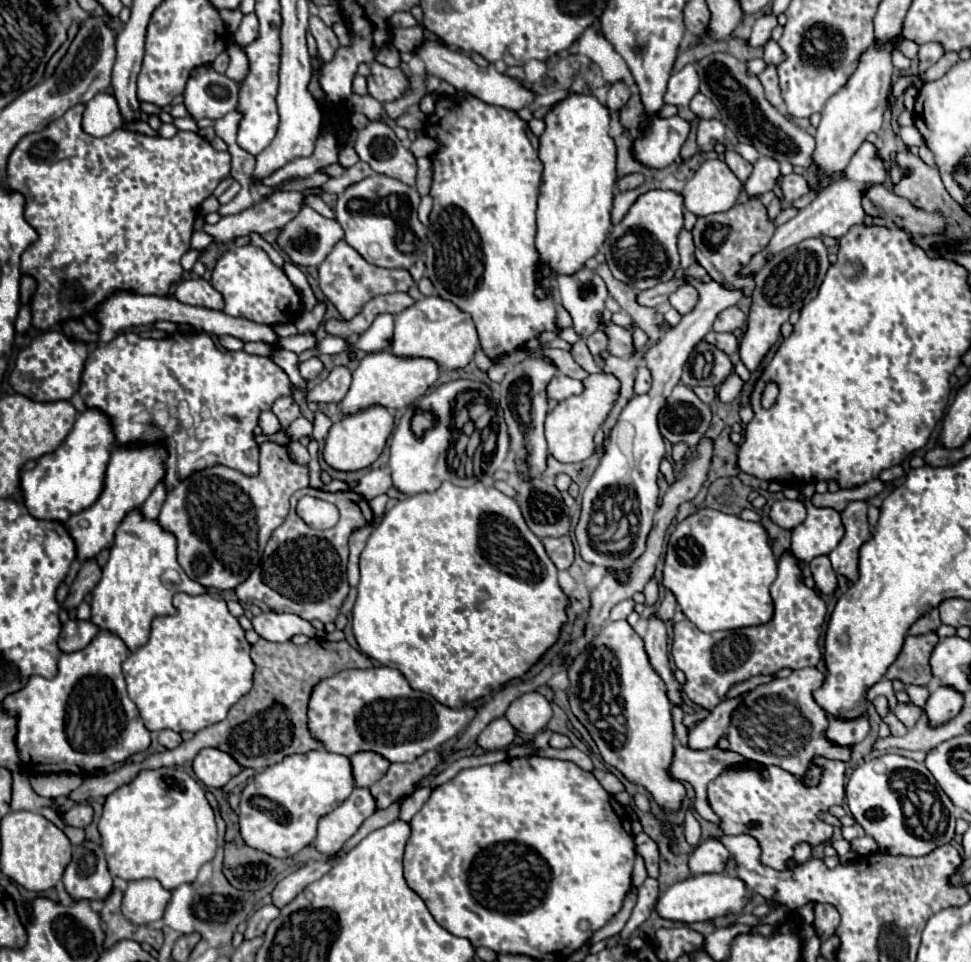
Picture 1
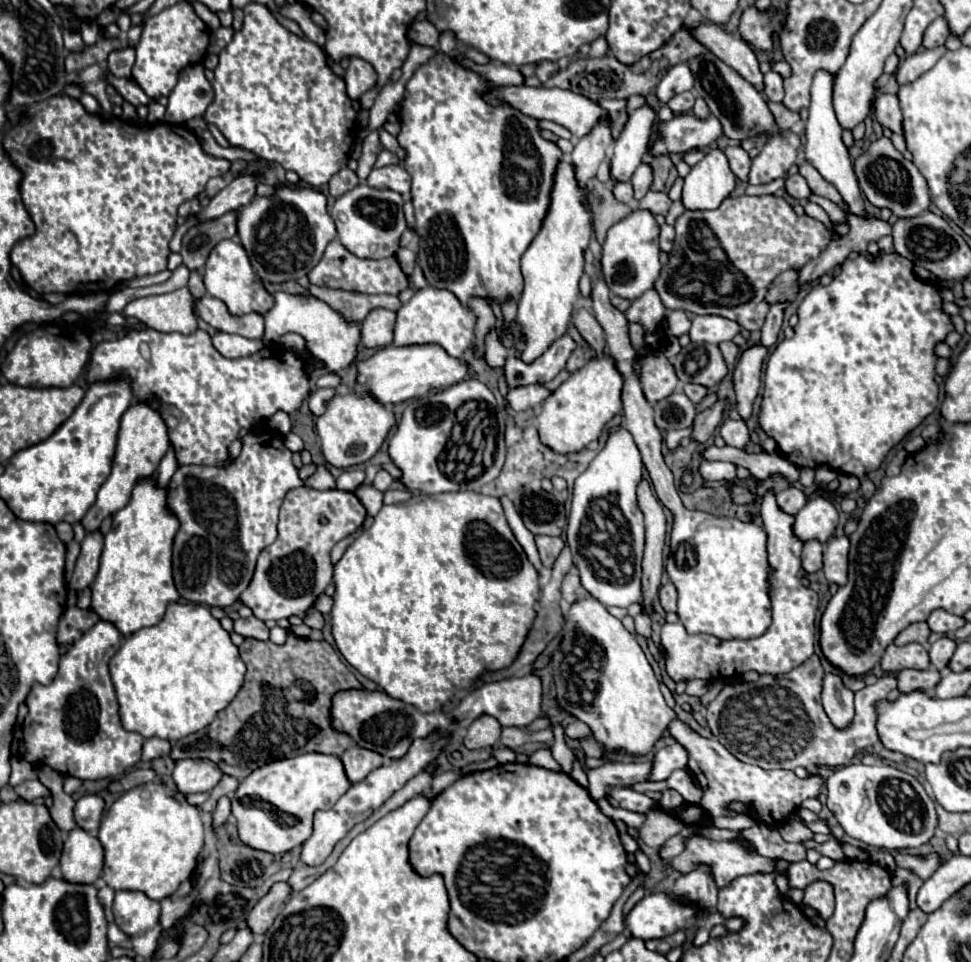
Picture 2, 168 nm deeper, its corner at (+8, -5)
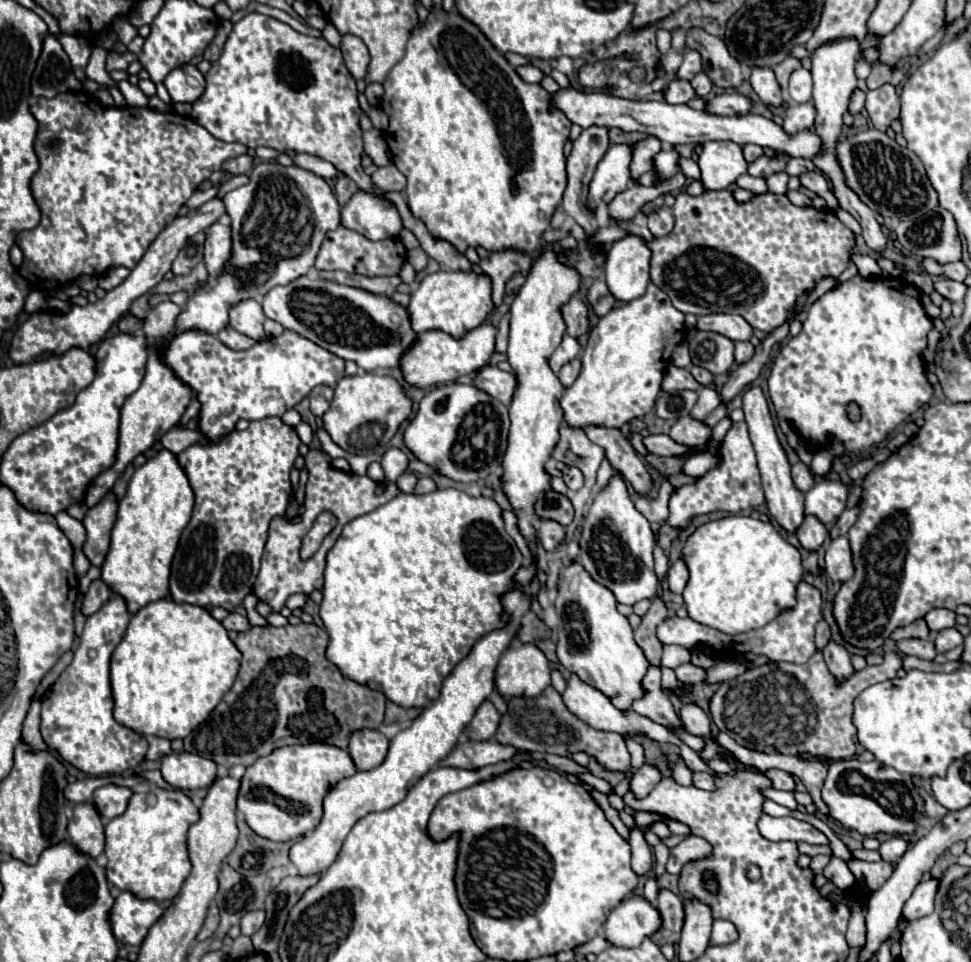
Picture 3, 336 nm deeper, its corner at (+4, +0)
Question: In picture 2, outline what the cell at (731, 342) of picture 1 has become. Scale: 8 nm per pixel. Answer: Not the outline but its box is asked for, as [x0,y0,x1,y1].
[719,342,741,364]

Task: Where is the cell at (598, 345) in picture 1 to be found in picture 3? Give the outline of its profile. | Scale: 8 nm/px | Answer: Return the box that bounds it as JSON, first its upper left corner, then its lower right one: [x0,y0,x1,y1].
[559,359,581,387]

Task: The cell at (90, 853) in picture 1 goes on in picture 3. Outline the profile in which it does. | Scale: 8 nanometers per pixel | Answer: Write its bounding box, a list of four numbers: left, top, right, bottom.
[69,803,105,857]

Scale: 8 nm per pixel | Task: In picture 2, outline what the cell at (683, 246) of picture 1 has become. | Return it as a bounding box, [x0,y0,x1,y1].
[659,220,675,252]

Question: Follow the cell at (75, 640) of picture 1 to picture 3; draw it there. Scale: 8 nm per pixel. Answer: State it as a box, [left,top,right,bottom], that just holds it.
[81,579,113,617]

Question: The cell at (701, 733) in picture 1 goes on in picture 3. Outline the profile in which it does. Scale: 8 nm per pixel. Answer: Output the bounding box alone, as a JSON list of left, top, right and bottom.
[631,763,663,797]

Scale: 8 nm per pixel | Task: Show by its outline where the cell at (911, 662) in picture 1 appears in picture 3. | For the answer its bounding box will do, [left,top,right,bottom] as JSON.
[897,639,937,661]

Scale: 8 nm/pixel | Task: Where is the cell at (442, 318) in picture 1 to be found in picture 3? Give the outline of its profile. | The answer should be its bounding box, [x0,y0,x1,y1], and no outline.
[407,271,491,339]

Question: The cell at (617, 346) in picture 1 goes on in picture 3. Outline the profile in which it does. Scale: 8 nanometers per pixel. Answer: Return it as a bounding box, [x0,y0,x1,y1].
[561,295,589,337]

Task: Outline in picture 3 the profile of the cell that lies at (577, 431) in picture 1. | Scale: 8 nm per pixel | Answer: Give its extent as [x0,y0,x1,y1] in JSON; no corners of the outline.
[561,283,683,429]

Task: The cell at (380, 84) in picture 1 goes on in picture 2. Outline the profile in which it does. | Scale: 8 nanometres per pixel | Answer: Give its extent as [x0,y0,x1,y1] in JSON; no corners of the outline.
[345,58,377,100]

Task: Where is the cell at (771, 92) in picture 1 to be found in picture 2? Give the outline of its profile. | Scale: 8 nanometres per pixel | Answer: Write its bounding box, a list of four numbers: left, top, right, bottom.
[765,70,783,102]

